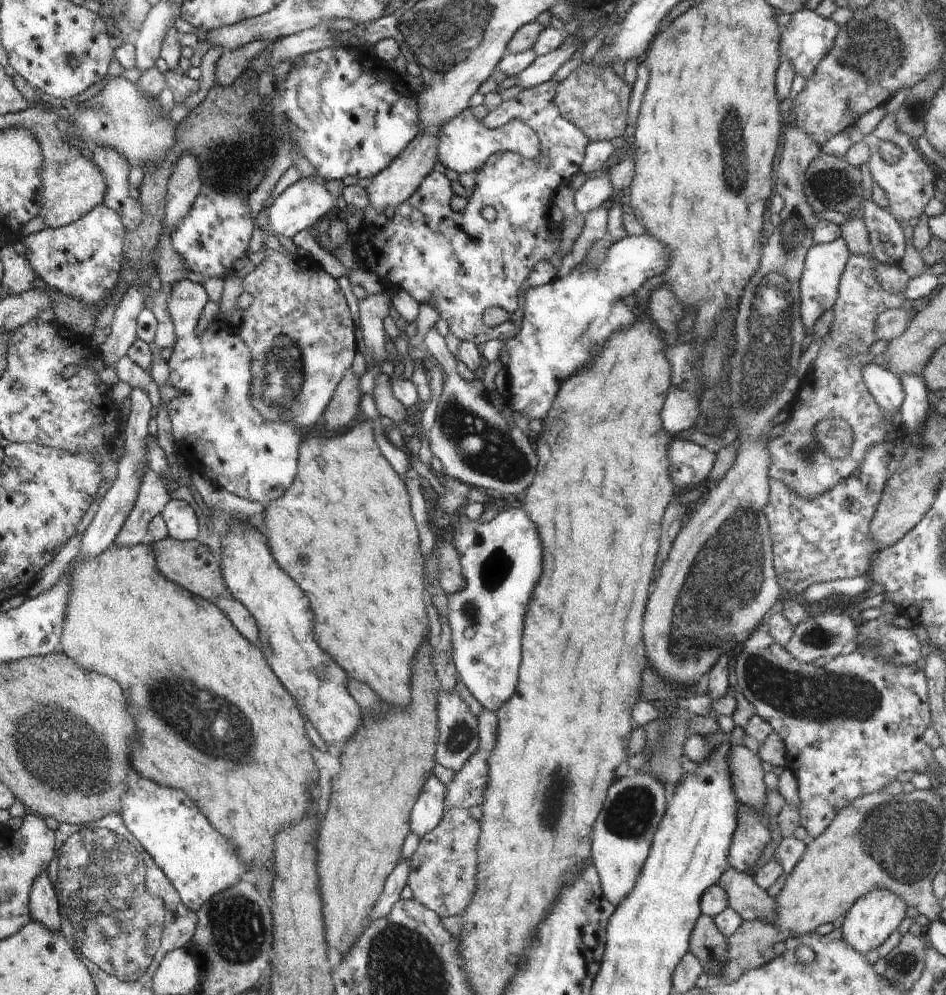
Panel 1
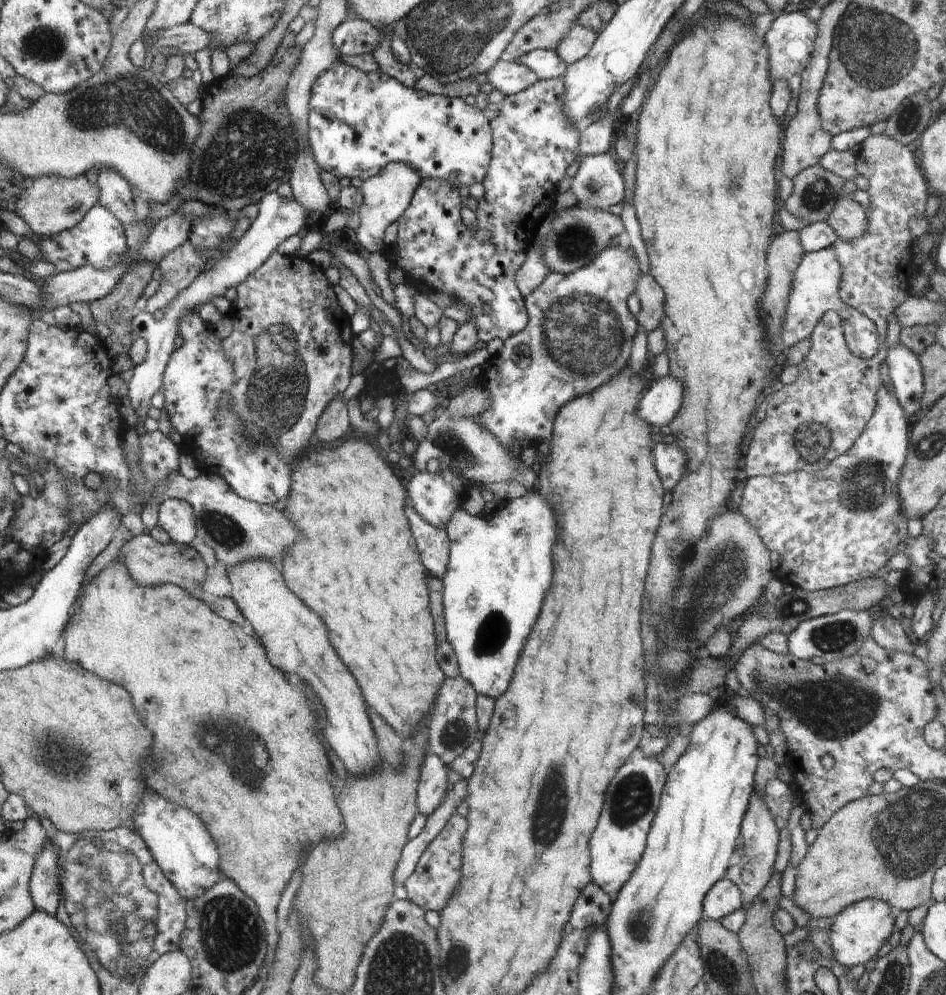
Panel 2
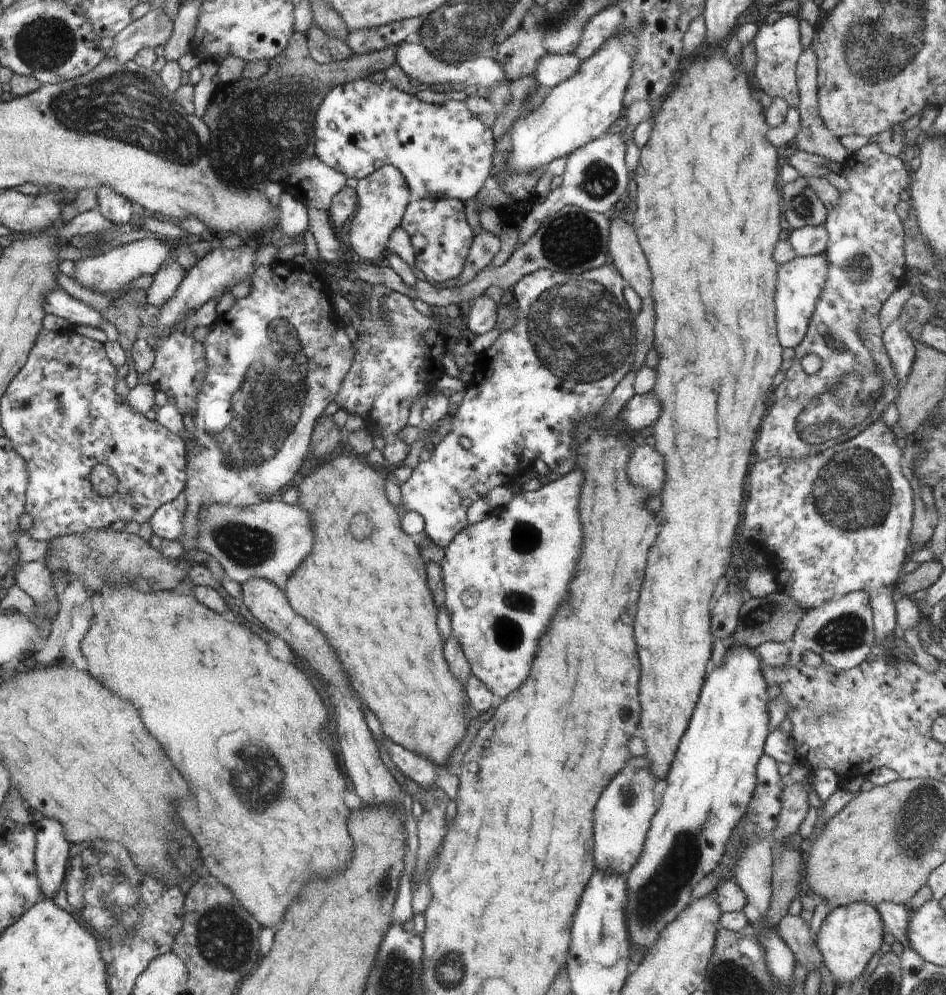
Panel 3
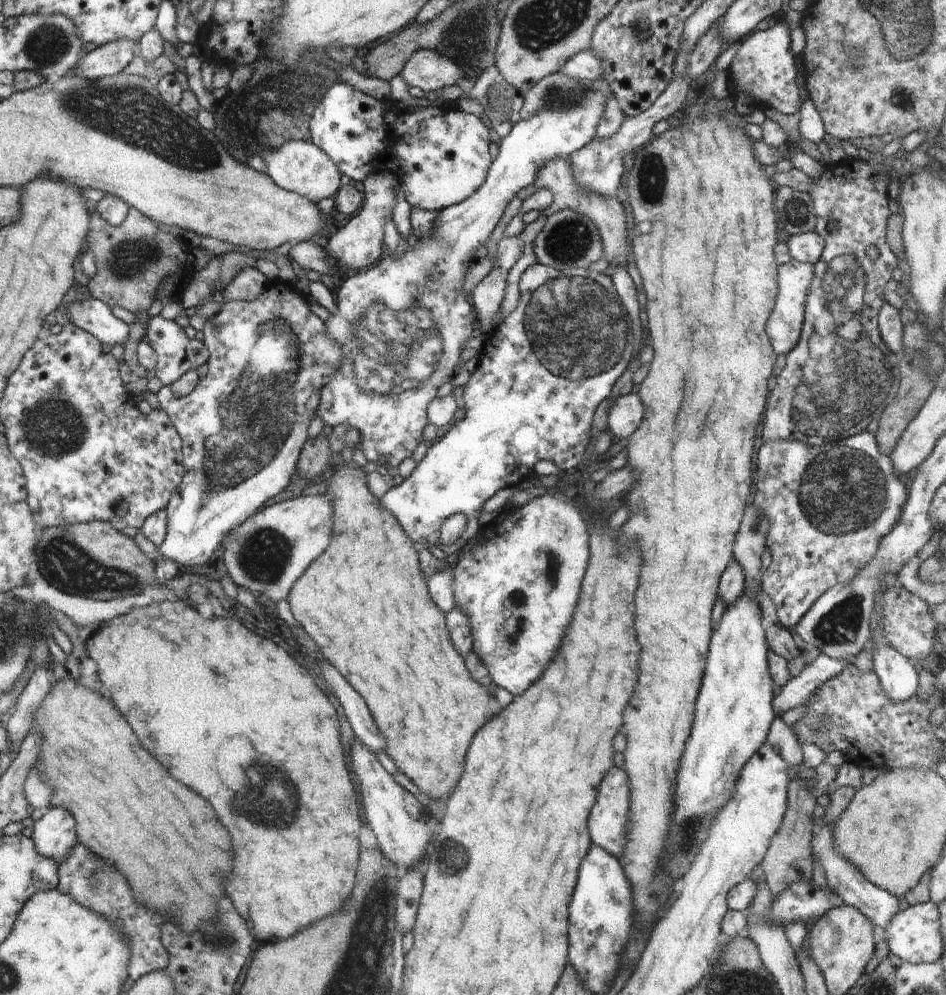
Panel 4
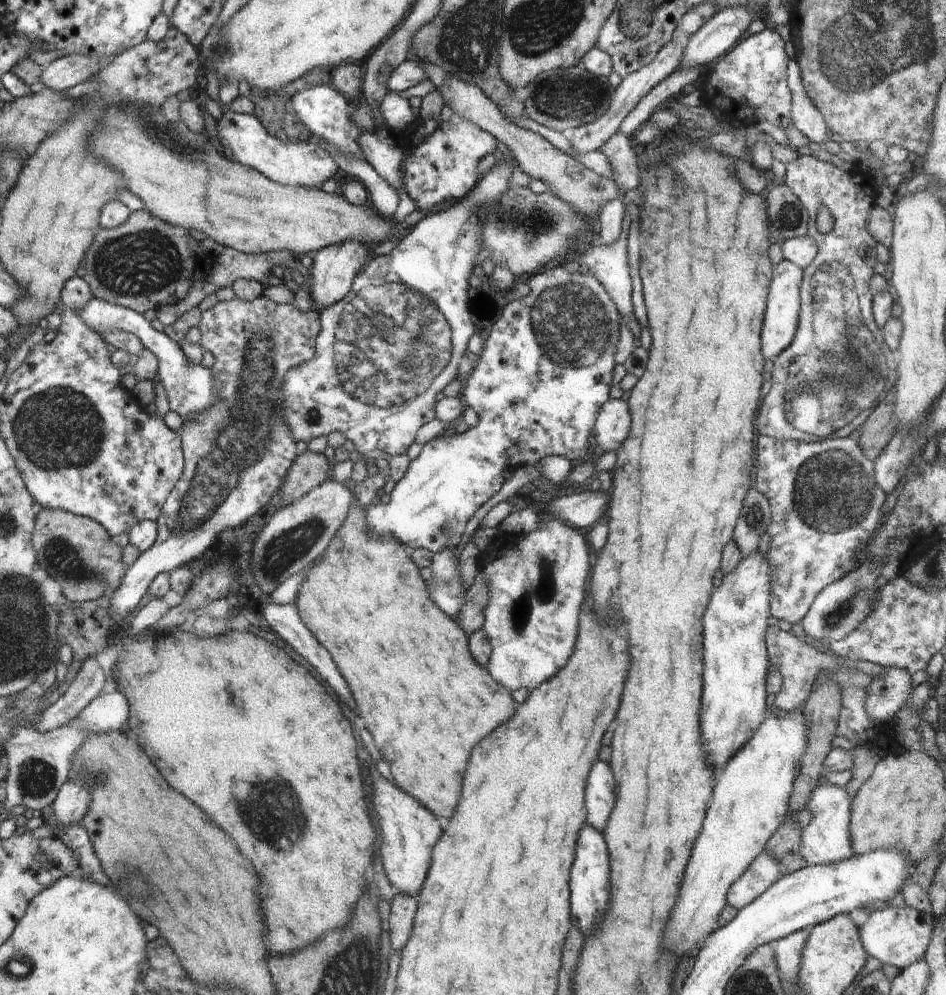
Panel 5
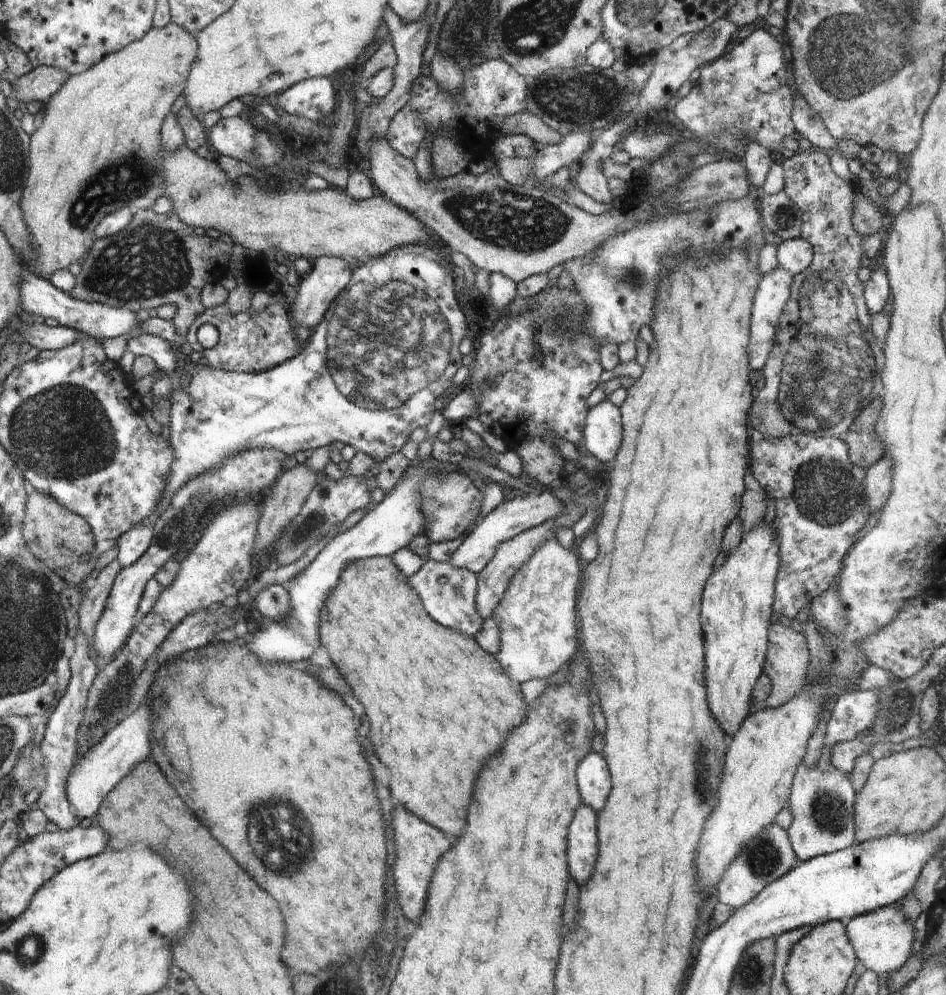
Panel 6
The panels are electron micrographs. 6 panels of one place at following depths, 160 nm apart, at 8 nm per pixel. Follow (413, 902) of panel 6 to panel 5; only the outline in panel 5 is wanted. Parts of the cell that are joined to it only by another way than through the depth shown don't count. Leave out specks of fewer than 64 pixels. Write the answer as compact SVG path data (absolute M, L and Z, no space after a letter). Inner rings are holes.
M372 764L372 802L378 815L382 840L380 858L385 873L392 885L399 888L400 893L419 896L420 888L426 878L434 845L443 835L442 826L437 816L430 812L419 800L398 788L393 782L382 778Z

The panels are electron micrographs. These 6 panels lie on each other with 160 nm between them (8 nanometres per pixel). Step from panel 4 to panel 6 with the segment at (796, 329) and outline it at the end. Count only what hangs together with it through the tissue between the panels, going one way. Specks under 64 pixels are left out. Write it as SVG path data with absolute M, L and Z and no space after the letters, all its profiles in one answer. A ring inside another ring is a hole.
M783 266L773 268L771 271L764 273L759 282L752 307L750 321L750 366L752 368L762 368L770 356L771 348L775 347L775 338L779 329L779 322L784 307L791 295L791 286L793 283L793 274L788 272Z

